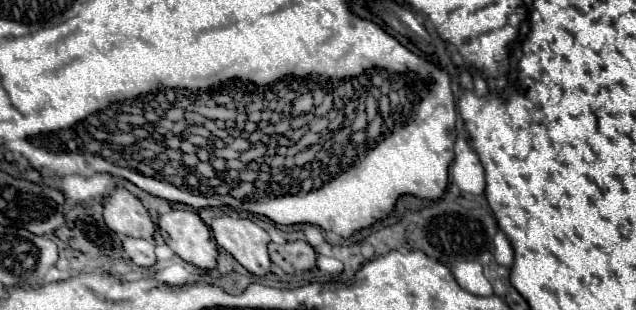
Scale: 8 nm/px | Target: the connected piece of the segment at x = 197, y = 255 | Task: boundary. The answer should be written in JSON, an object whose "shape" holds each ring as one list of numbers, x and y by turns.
{"shape":[[175,209,159,217,159,231,165,243,187,263,199,269,215,269,219,247,211,229,195,209]]}

